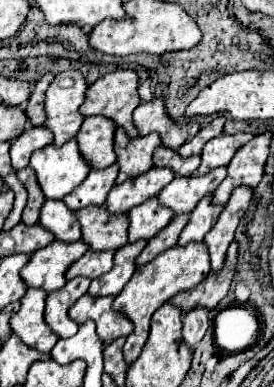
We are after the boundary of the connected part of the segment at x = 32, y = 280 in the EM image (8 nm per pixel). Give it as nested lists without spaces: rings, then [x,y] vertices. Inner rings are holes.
[[[51,242],[49,246],[37,250],[29,256],[29,262],[21,270],[21,278],[27,288],[41,288],[47,294],[65,286],[67,268],[87,252],[87,246],[79,242]]]

